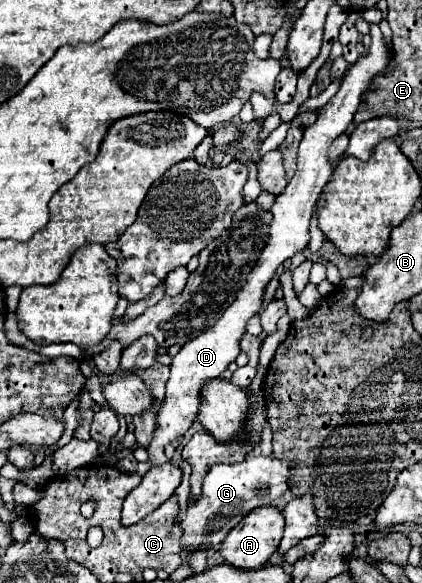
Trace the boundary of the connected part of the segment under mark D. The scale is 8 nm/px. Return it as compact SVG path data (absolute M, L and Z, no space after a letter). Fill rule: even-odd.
M370 24L369 35L371 36L369 51L363 57L359 57L357 63L349 65L337 95L323 109L319 109L317 121L309 129L305 129L305 133L303 133L303 139L299 143L299 155L297 155L297 171L295 171L293 179L289 181L285 193L279 195L279 199L271 207L273 219L271 219L271 225L269 225L269 231L267 231L267 239L265 239L267 243L261 251L261 257L259 257L257 265L249 273L249 279L247 279L245 287L239 291L237 299L225 309L221 319L217 319L199 337L185 343L181 347L181 351L173 357L173 361L169 365L171 377L167 381L167 395L165 395L165 401L163 401L163 405L159 409L159 415L157 415L159 427L155 429L153 441L147 447L149 459L153 461L153 465L161 465L161 463L169 461L163 453L163 447L171 441L177 441L193 425L193 421L197 417L197 411L199 411L199 405L201 405L201 391L203 391L205 383L209 379L221 377L221 373L229 367L229 363L233 363L237 359L237 355L241 353L239 341L247 333L245 325L247 325L249 319L253 319L253 315L259 313L263 297L265 297L265 289L267 289L269 281L273 279L273 275L277 273L277 269L287 259L291 259L295 253L299 253L307 247L313 207L315 207L325 183L331 179L331 173L333 173L333 167L327 161L327 149L341 133L345 133L345 129L353 121L353 115L355 115L355 111L361 103L361 97L363 97L365 89L371 85L371 81L377 73L383 73L387 69L389 59L391 59L389 47L383 43L383 35L381 35L378 24Z

